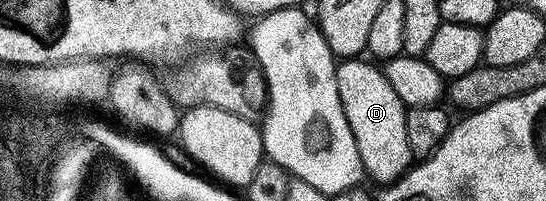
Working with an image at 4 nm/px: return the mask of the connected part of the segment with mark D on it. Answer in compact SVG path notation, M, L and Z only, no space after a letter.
M343 59L336 64L337 91L349 131L355 136L364 174L375 181L383 181L379 183L390 183L399 180L413 164L409 139L405 135L408 106L404 105L397 91L393 91L386 72L378 64L363 60Z

